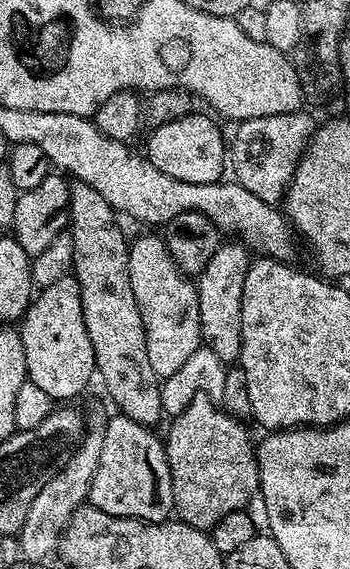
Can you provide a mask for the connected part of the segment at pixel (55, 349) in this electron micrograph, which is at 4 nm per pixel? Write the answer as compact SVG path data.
M73 274L60 277L53 285L33 296L30 308L20 320L20 334L26 358L26 374L55 401L74 401L96 375L94 350L84 325L82 290Z

